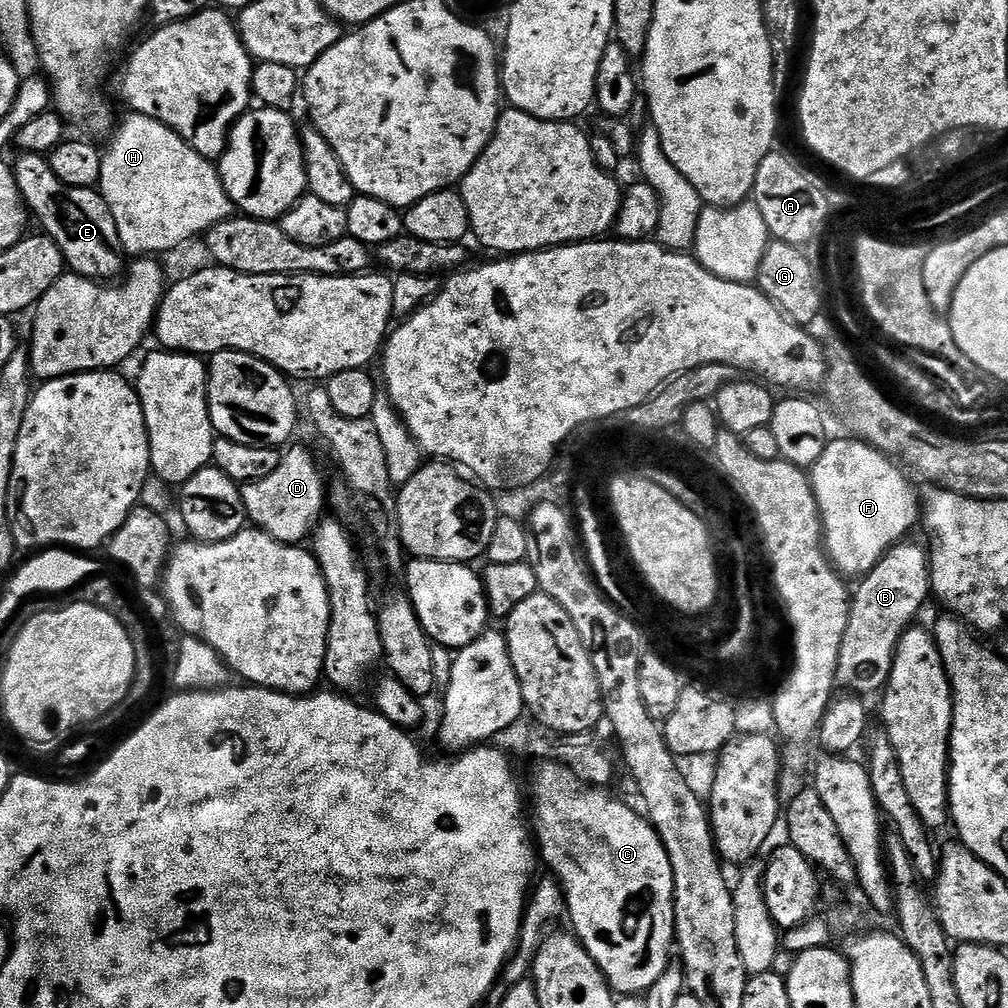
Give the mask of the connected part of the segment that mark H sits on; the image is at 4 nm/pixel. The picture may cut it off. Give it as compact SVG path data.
M132 112L120 124L112 136L108 149L100 157L102 170L98 191L114 214L114 226L118 226L120 247L132 258L152 258L156 252L172 252L179 244L192 240L196 235L207 233L218 222L231 220L234 205L220 181L220 169L213 161L202 158L170 126L154 118Z

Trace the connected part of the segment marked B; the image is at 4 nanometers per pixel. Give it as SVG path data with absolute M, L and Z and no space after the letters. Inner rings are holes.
M901 542L892 545L888 553L873 566L872 571L859 581L860 584L850 596L846 634L842 634L842 650L838 650L837 685L845 684L849 693L861 698L868 698L871 692L879 693L887 685L888 675L892 669L892 657L896 643L908 631L912 620L920 612L924 599L930 596L930 577L928 574L929 553L920 544Z

